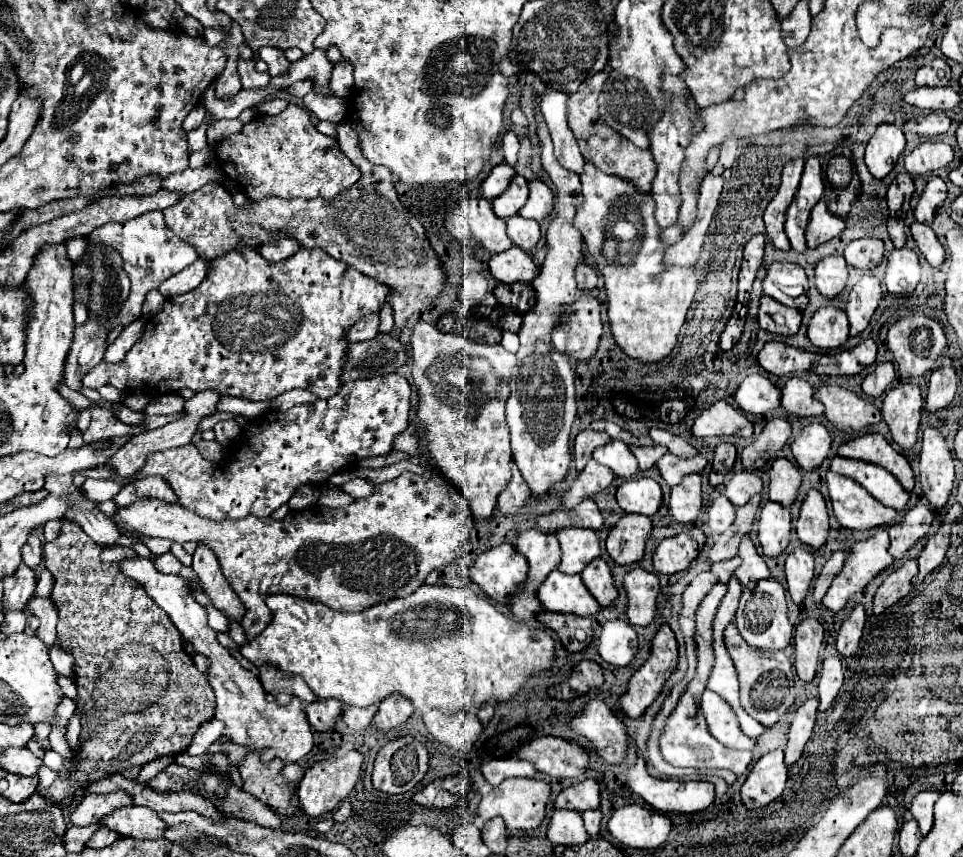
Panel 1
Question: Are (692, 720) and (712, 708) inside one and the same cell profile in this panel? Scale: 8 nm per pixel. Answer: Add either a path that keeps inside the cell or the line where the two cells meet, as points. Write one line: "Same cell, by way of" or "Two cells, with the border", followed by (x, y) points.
Two cells, with the border (707, 688), (703, 692), (701, 700), (699, 700), (699, 706), (701, 714), (706, 718), (710, 733), (722, 745), (730, 749), (753, 750)

